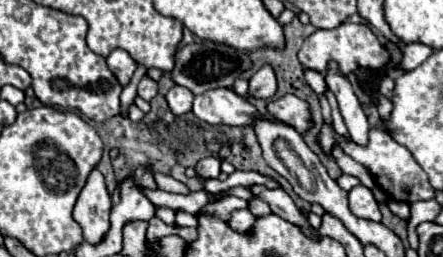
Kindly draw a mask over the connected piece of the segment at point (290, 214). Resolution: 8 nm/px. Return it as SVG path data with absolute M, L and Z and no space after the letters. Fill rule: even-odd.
M251 185L249 189L253 191L255 197L269 203L273 213L277 213L279 217L285 217L285 221L293 221L293 225L297 225L307 237L313 237L313 239L319 237L319 231L309 225L307 217L297 209L297 205L291 201L291 197L283 189L269 189L265 185Z

